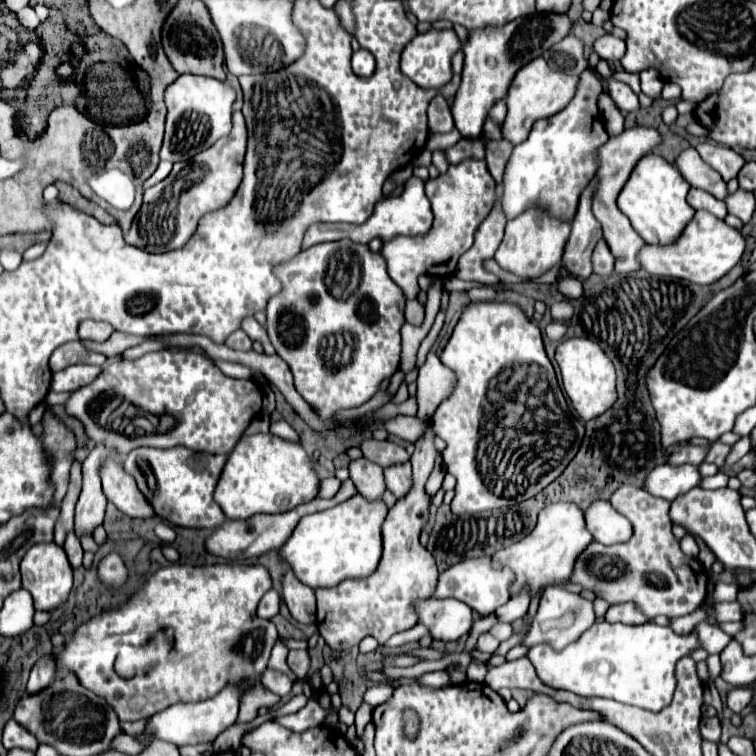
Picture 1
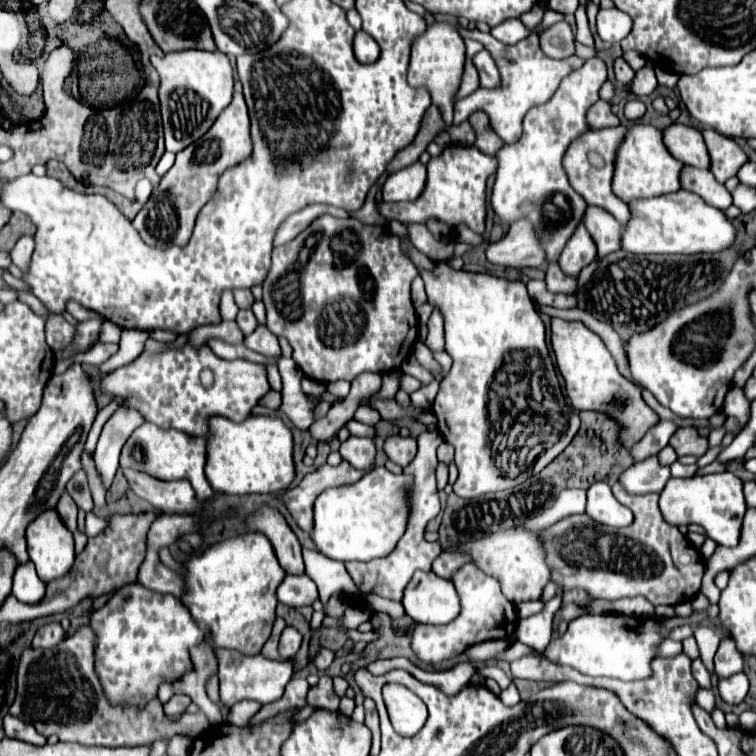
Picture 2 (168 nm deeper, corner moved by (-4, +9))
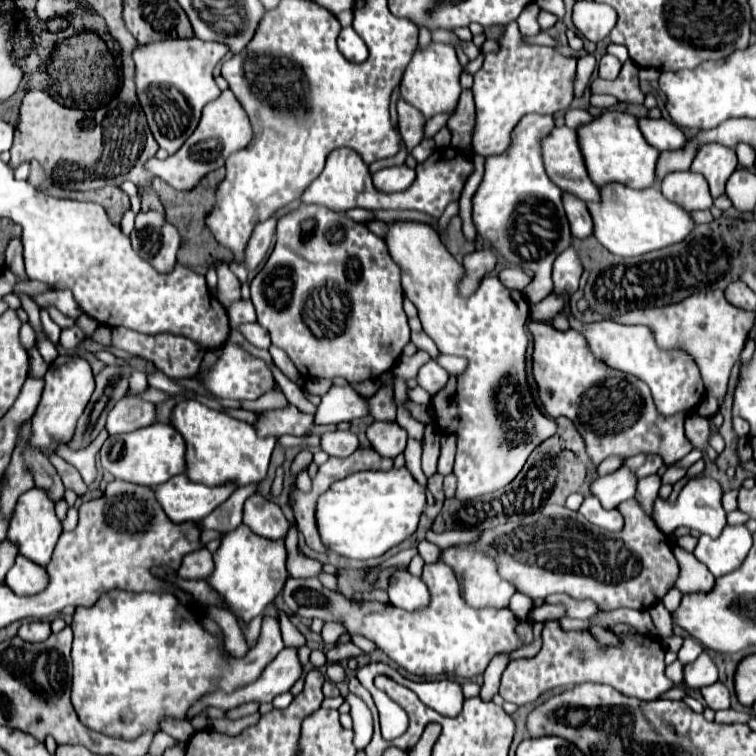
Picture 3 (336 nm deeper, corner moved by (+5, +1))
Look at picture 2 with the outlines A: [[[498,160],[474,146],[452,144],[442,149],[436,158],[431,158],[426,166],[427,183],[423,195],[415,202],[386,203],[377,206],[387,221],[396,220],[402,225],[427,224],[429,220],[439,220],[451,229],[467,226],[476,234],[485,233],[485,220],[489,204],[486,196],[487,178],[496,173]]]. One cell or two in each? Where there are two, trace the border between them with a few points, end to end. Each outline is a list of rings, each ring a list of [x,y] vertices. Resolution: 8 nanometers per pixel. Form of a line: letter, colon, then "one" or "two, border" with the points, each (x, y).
A: one

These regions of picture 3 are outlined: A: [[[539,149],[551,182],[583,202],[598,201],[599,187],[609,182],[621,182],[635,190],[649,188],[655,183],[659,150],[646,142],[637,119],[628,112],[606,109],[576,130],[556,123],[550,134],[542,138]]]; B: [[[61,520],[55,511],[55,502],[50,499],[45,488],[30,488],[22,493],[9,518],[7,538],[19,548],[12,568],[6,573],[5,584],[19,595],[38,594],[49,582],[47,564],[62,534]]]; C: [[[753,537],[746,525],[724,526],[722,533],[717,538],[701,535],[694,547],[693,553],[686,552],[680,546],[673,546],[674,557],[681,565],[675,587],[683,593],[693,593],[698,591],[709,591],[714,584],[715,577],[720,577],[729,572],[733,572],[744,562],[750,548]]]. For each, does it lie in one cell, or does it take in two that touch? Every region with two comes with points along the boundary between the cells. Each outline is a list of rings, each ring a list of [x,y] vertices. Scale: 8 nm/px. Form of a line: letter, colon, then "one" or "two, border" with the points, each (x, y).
A: two, border (576, 130), (577, 145), (583, 157), (585, 169), (589, 177), (599, 186)
B: two, border (18, 553), (32, 560), (46, 567)
C: two, border (693, 553), (704, 564), (714, 577)

